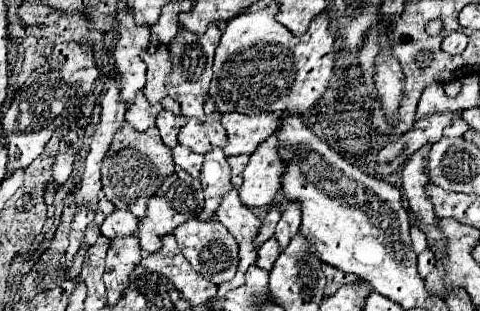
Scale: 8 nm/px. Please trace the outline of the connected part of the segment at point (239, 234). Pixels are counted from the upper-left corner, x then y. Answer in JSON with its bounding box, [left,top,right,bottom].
[216,187,260,295]

